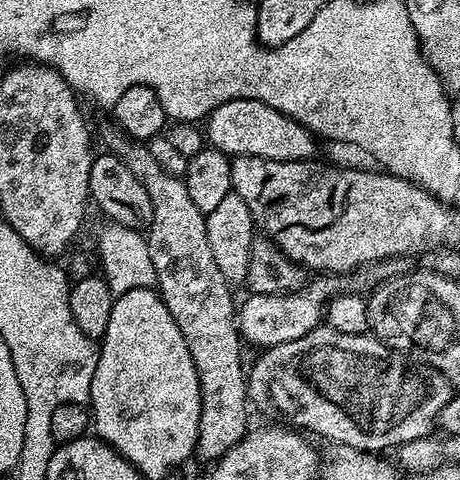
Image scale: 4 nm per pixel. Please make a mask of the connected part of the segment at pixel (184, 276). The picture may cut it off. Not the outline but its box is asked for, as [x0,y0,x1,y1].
[106,126,248,462]

